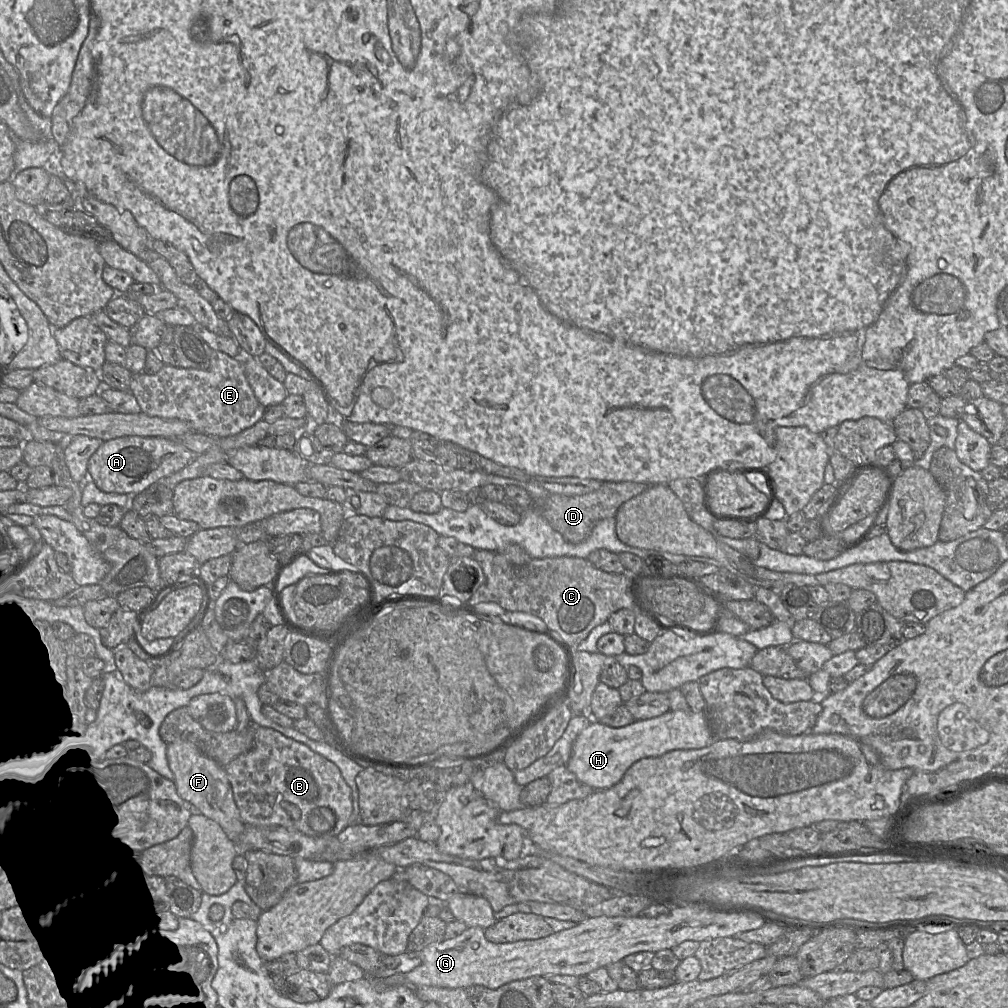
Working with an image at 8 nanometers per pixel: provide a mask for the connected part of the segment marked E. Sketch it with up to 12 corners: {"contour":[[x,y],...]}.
{"contour":[[214,350],[206,369],[133,375],[142,413],[212,437],[265,409],[243,359]]}

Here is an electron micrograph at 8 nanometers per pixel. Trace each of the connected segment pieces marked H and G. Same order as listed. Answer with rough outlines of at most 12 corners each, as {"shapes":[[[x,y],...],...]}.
{"shapes":[[[669,710],[613,728],[594,720],[566,767],[594,790],[642,758],[704,748],[705,712]],[[697,906],[656,917],[587,917],[535,940],[484,929],[419,953],[382,981],[497,989],[586,976],[637,952],[762,927]]]}

